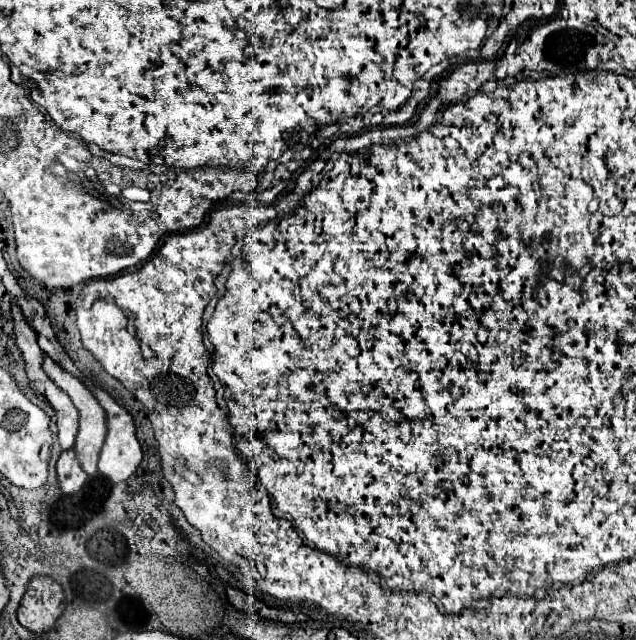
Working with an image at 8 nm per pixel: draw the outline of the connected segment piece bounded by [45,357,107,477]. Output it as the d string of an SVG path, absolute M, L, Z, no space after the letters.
M45 357L45 373L49 375L49 379L53 379L73 401L73 405L79 409L79 433L77 433L77 439L75 439L75 455L81 463L81 469L95 477L97 475L97 461L99 461L99 453L101 453L101 447L103 447L103 439L107 435L107 423L105 423L105 411L103 407L95 401L93 393L73 375L69 375L67 371L63 371L55 361L51 361L49 357Z

